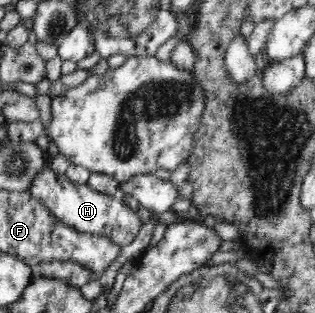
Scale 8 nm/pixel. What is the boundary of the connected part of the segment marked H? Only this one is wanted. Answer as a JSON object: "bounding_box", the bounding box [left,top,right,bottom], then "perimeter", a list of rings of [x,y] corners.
{"bounding_box":[28,166,141,246],"perimeter":[[[49,166],[33,177],[28,193],[44,204],[63,224],[77,232],[101,235],[112,239],[119,246],[131,244],[141,228],[137,211],[133,211],[120,195],[107,195],[93,190],[88,184],[70,181],[64,174],[56,174]]]}

